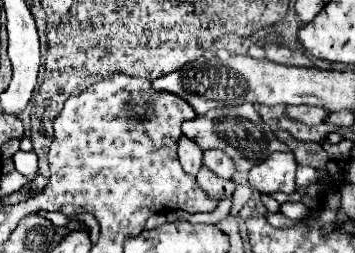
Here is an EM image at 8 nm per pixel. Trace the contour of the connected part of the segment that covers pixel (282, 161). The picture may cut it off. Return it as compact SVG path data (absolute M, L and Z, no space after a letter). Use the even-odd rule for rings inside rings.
M276 152L248 172L248 182L260 194L292 194L296 190L296 166L292 152Z

